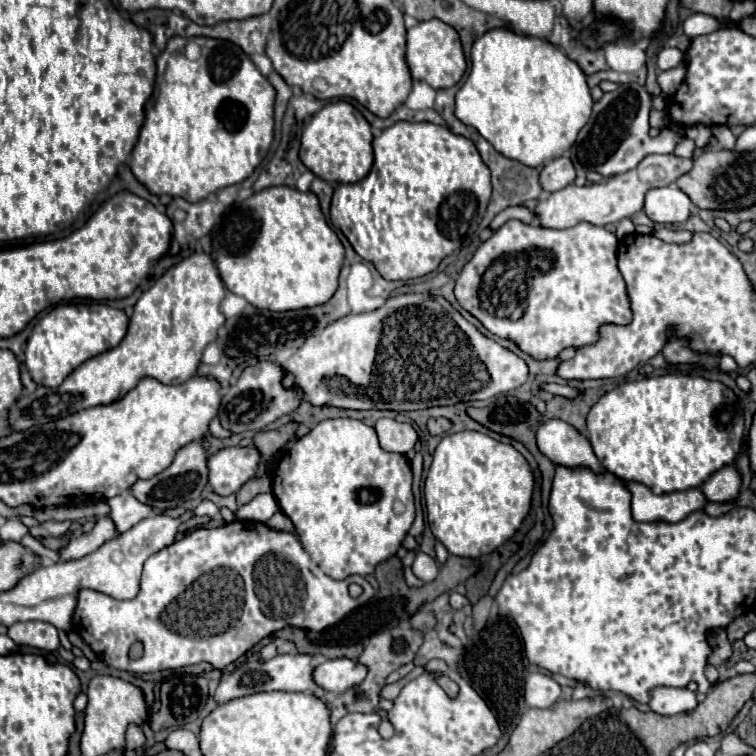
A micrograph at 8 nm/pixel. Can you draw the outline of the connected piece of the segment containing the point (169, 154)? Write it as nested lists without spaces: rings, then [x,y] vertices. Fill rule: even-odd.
[[[174,36],[156,60],[156,86],[144,106],[146,120],[132,150],[130,170],[138,182],[156,196],[168,194],[188,202],[198,202],[224,186],[232,186],[248,178],[268,154],[274,136],[274,88],[236,44],[200,38],[202,54],[198,60],[188,60],[184,56],[184,46],[186,40]]]

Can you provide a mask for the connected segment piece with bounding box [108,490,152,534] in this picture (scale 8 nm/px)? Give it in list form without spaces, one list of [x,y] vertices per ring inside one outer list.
[[[130,490],[110,498],[108,504],[110,504],[110,518],[114,520],[118,534],[130,530],[140,520],[152,514],[152,508],[148,504],[142,504]]]

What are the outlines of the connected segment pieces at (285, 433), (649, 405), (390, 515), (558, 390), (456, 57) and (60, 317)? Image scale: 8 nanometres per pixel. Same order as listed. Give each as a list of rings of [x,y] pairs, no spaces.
[[[290,422],[284,428],[278,428],[278,430],[258,432],[254,436],[254,446],[260,450],[262,456],[270,456],[270,454],[282,450],[286,446],[286,442],[290,442],[294,438],[296,430],[298,430],[298,424],[296,422]]]
[[[662,374],[626,382],[606,392],[588,412],[588,440],[600,464],[622,480],[648,486],[654,494],[670,494],[700,488],[710,474],[734,464],[744,438],[744,414],[740,398],[720,382],[702,376]]]
[[[350,418],[324,420],[296,440],[272,472],[272,492],[280,510],[294,522],[304,550],[334,580],[344,580],[350,574],[372,574],[376,564],[396,554],[414,520],[410,462],[406,456],[382,450],[374,428]]]
[[[548,384],[546,390],[552,392],[554,396],[564,396],[564,398],[568,398],[568,400],[576,400],[576,398],[582,394],[578,388],[572,388],[572,386],[568,386],[568,384]]]
[[[426,20],[418,22],[414,28],[408,30],[408,44],[406,44],[406,62],[412,74],[412,80],[420,80],[430,84],[434,90],[452,88],[466,72],[466,58],[462,52],[462,44],[458,40],[458,32],[440,20]]]
[[[64,304],[46,312],[34,326],[26,346],[26,368],[38,386],[56,388],[64,378],[92,356],[120,344],[128,330],[128,316],[106,304]]]

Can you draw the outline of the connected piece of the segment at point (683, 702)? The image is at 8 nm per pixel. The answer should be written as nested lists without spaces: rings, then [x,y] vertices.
[[[656,688],[648,704],[656,714],[674,716],[682,712],[692,712],[698,706],[696,692],[688,688]]]

